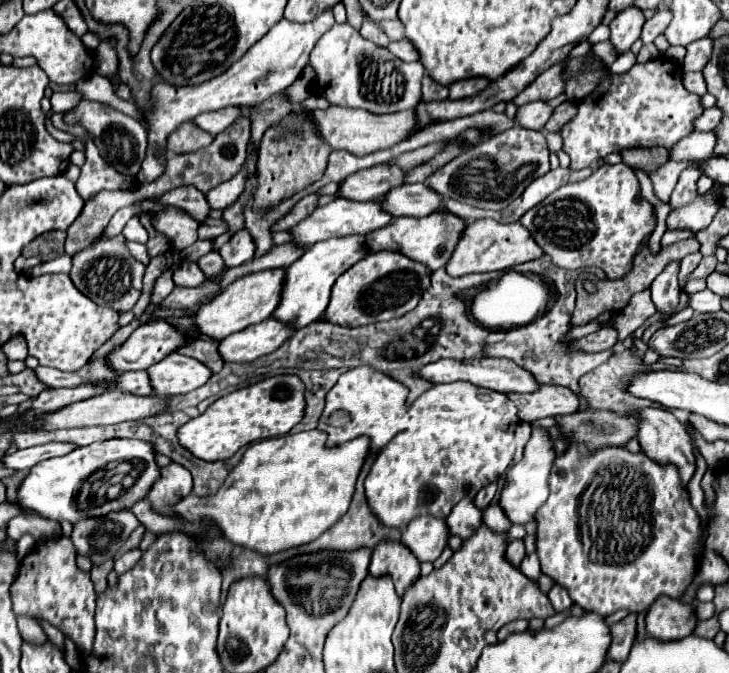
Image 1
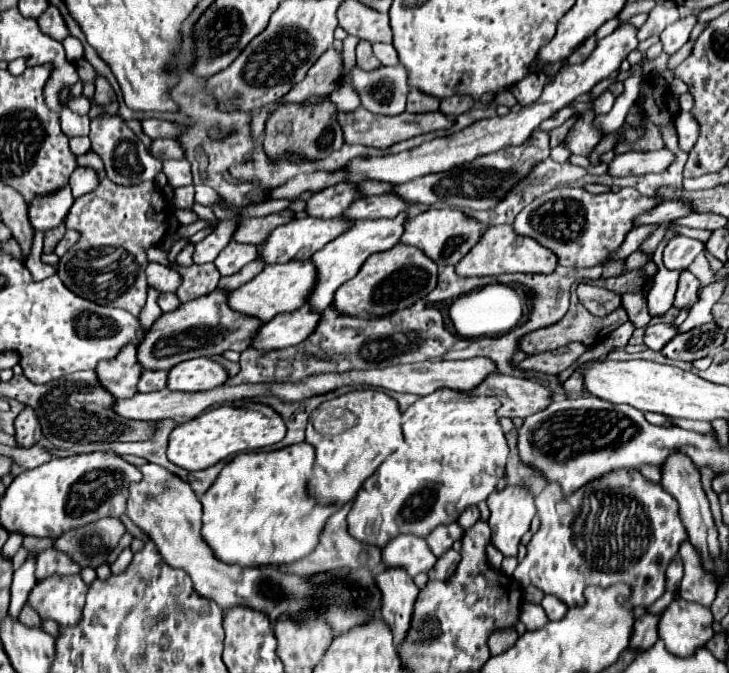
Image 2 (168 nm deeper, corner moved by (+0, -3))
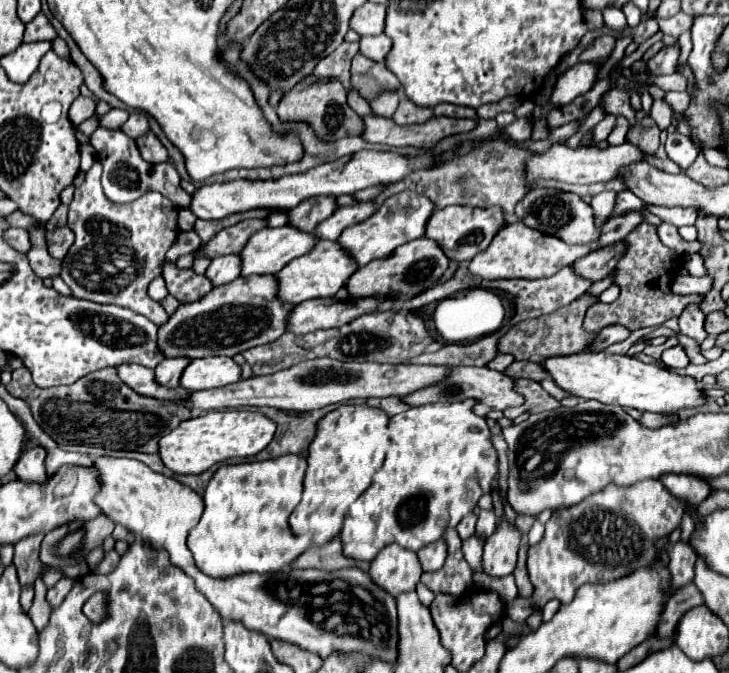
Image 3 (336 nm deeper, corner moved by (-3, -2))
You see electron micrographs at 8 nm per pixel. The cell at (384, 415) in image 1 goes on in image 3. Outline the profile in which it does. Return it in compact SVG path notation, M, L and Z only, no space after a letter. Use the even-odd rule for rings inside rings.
M342 404L320 418L316 424L316 436L308 448L302 502L290 516L294 534L312 532L312 542L320 546L342 530L350 504L372 484L372 476L382 466L386 452L392 446L388 422L390 416L382 408L368 404Z

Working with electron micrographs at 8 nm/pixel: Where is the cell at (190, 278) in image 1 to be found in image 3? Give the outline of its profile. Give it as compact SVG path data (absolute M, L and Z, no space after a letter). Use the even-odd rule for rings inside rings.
M156 276L156 280L150 282L150 286L148 286L148 294L150 294L154 300L158 300L158 302L168 294L168 288L166 288L166 282L164 282L162 276Z

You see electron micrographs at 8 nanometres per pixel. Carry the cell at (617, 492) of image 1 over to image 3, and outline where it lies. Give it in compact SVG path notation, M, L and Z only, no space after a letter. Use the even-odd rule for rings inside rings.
M644 480L636 482L634 486L606 486L604 490L588 496L584 502L576 506L554 510L552 518L546 522L544 538L538 544L530 546L528 550L528 576L530 582L534 584L534 594L532 598L516 598L508 602L506 606L508 618L524 622L532 606L542 608L550 598L558 598L562 604L568 604L572 602L576 590L582 584L610 582L632 574L632 570L652 566L654 558L658 558L656 542L660 538L670 536L680 526L682 516L684 516L684 500L672 496L660 480Z

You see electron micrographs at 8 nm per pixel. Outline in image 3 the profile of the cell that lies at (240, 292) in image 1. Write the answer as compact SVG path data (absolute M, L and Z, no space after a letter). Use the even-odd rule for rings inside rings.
M320 240L308 254L294 258L276 274L278 298L294 306L310 298L332 298L346 284L354 270L356 270L354 260L336 242Z

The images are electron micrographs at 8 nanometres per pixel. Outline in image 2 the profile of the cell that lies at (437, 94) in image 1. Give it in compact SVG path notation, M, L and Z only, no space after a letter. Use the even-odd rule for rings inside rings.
M415 89L409 91L409 97L407 97L407 111L409 113L431 113L437 109L439 109L439 99L429 97L429 95L415 91Z

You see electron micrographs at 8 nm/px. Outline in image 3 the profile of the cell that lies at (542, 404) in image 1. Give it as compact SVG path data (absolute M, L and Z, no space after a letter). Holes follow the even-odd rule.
M456 366L452 368L452 374L442 384L418 390L406 396L404 402L408 402L410 406L420 406L420 404L430 404L430 402L458 402L462 398L476 398L480 402L474 408L476 414L486 416L492 410L506 410L510 406L520 406L520 402L524 402L524 396L516 392L514 386L516 386L516 380L508 378L504 372L490 370L490 368L476 368L476 366Z

